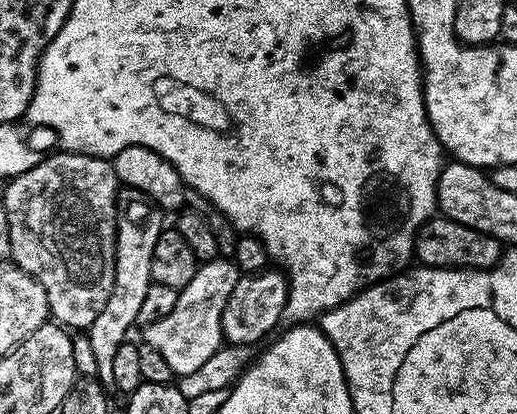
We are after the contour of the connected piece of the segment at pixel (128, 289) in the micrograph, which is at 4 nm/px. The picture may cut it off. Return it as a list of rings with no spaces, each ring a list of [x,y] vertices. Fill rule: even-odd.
[[[123,186],[118,193],[116,205],[116,253],[114,254],[114,284],[108,293],[108,302],[96,321],[88,328],[92,341],[92,354],[96,356],[96,378],[107,385],[112,384],[112,364],[114,354],[120,345],[127,342],[130,330],[135,330],[140,317],[140,304],[144,301],[152,282],[152,253],[156,250],[156,240],[164,230],[164,212],[140,189]]]

